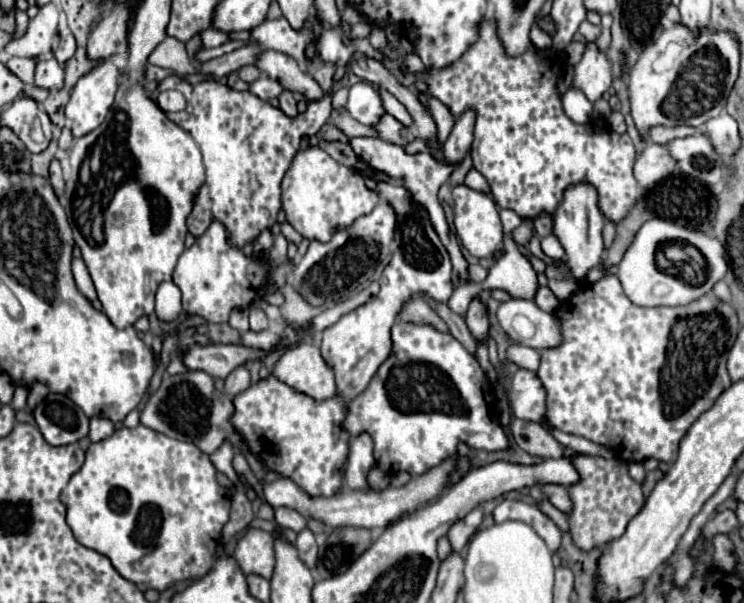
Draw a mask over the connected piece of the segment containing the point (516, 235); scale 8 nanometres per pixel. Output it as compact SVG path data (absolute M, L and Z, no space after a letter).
M523 219L523 223L513 231L513 241L517 245L527 245L533 233L533 221L531 219Z

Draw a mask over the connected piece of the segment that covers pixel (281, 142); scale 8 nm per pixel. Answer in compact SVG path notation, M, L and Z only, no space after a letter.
M169 75L161 81L161 87L171 87L185 97L191 97L187 99L187 107L179 113L169 113L169 119L193 135L205 165L205 183L199 187L193 199L193 211L187 217L189 233L199 237L205 233L211 219L219 219L231 233L231 243L243 247L277 221L283 175L289 169L293 155L299 151L301 137L315 135L329 119L329 95L311 103L305 113L291 119L257 95L235 91L213 79L191 85L177 75Z

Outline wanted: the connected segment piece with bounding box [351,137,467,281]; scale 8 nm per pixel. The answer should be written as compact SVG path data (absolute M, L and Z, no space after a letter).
M357 137L357 139L351 139L351 147L355 151L357 157L361 157L367 165L371 165L373 169L389 175L391 179L397 179L409 193L409 199L413 203L419 203L429 219L431 219L431 225L435 227L441 243L447 247L449 255L451 255L451 261L453 261L453 271L455 275L461 279L461 281L467 281L467 261L463 259L461 255L461 249L459 249L459 243L457 243L457 237L449 231L449 225L445 221L445 213L443 213L443 207L441 207L441 201L437 197L439 193L439 187L449 179L451 171L455 167L451 165L445 165L445 163L437 163L429 153L417 153L417 155L407 155L403 151L403 147L399 145L393 145L393 143L387 143L383 139L369 139L369 137Z

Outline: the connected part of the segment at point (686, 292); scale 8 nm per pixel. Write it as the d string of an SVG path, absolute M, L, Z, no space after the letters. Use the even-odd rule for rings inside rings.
M665 219L647 221L637 231L635 241L627 249L623 261L617 265L617 277L619 277L619 281L623 285L625 295L635 305L641 305L641 307L687 305L687 303L699 299L701 295L709 293L713 283L719 281L725 271L727 271L727 257L725 257L725 246L720 241L713 239L713 237L707 237L707 235L703 235L699 231L687 229L683 225L677 225L673 221L665 221ZM675 241L695 245L701 251L701 255L707 259L707 273L705 273L705 281L703 283L699 283L695 279L695 275L687 275L687 263L673 263L673 261L669 261L665 257L663 247L673 245Z

